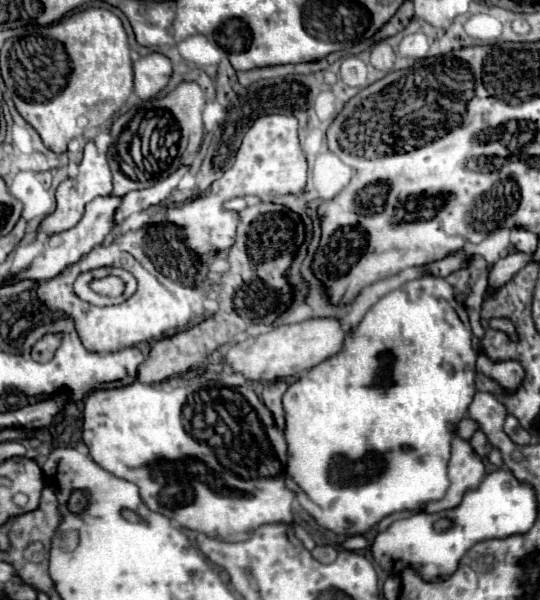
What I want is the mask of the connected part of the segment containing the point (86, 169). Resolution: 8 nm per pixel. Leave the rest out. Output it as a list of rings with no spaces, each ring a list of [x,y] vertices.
[[[88,142],[84,146],[84,158],[80,162],[80,172],[76,178],[66,178],[58,190],[56,190],[56,200],[58,200],[58,206],[54,210],[54,214],[50,214],[48,218],[42,220],[42,226],[40,226],[40,232],[44,234],[56,234],[56,232],[64,232],[72,226],[76,226],[84,214],[84,206],[88,202],[92,202],[94,198],[98,196],[108,196],[112,192],[112,174],[110,174],[110,168],[108,168],[108,162],[106,162],[106,156],[98,152],[96,144],[94,142]]]

